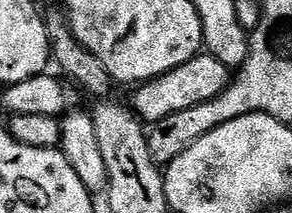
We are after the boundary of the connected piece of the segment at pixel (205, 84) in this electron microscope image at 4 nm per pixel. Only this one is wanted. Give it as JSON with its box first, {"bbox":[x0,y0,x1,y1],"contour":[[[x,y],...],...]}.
{"bbox":[129,52,232,124],"contour":[[[200,52],[185,64],[136,85],[135,95],[129,102],[136,115],[144,123],[150,124],[157,120],[165,120],[165,116],[173,116],[173,112],[185,112],[185,108],[213,101],[218,94],[227,90],[232,81],[232,71],[225,64],[221,64],[221,60],[206,52]]]}

